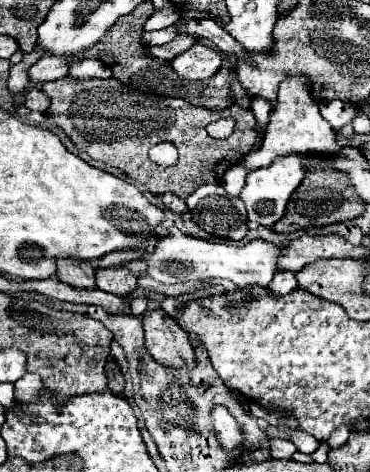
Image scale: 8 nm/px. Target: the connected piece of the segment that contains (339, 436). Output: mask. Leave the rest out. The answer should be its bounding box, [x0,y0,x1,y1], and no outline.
[328,427,350,449]

